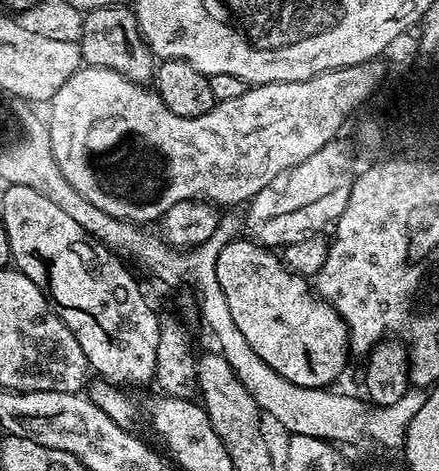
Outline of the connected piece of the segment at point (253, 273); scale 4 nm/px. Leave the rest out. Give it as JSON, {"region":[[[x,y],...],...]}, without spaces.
{"region":[[[246,237],[234,238],[220,249],[215,275],[224,300],[227,301],[232,321],[244,335],[244,340],[255,350],[257,357],[262,358],[281,377],[298,386],[331,386],[330,382],[346,367],[350,336],[346,330],[346,322],[325,300],[318,298],[305,278],[295,276],[294,272],[289,271],[273,250],[260,247]]]}

